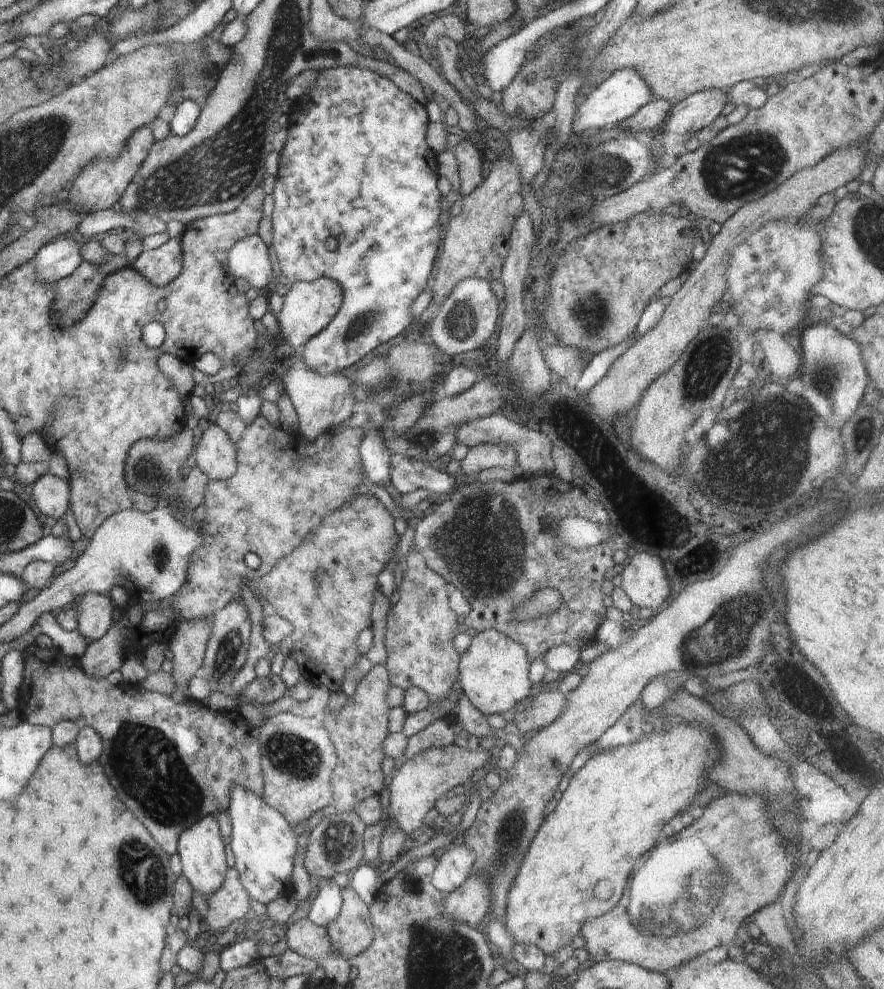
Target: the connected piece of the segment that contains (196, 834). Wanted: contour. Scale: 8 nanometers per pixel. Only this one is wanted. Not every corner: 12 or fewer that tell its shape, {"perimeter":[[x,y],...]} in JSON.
{"perimeter":[[204,816],[178,838],[182,872],[206,897],[229,868],[218,821]]}

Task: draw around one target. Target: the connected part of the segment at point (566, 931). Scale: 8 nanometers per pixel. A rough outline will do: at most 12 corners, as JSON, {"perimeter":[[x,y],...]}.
{"perimeter":[[696,722],[591,756],[505,927],[545,955],[618,904],[720,760]]}

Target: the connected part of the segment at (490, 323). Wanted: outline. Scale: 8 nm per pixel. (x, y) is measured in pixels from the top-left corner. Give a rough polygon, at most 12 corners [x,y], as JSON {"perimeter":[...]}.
{"perimeter":[[486,280],[458,282],[430,328],[433,347],[456,356],[498,328]]}

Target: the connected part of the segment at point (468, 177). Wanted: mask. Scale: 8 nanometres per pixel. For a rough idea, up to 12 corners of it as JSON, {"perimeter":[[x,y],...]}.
{"perimeter":[[468,139],[454,148],[460,194],[482,182],[485,154]]}

